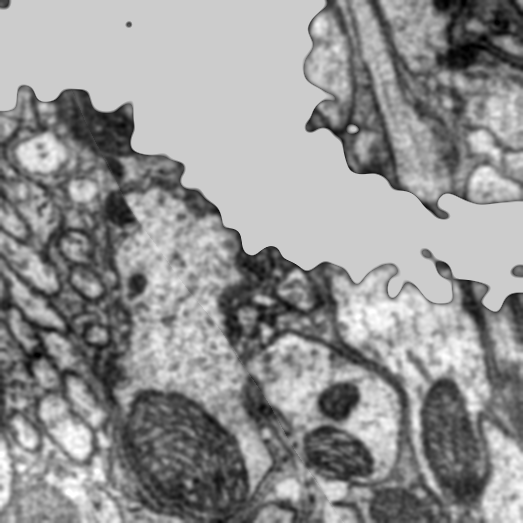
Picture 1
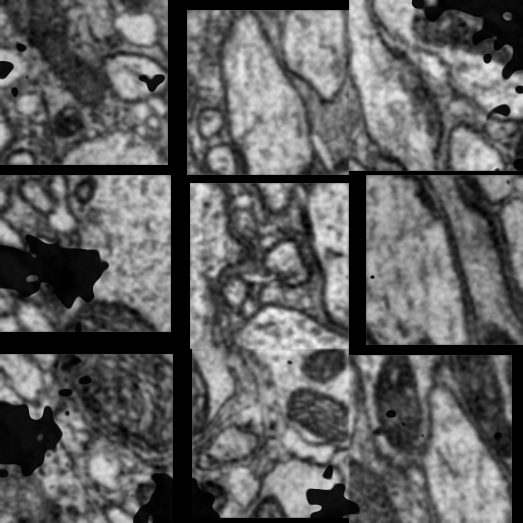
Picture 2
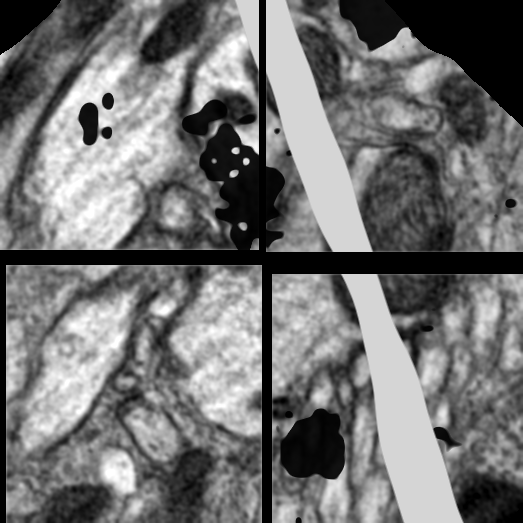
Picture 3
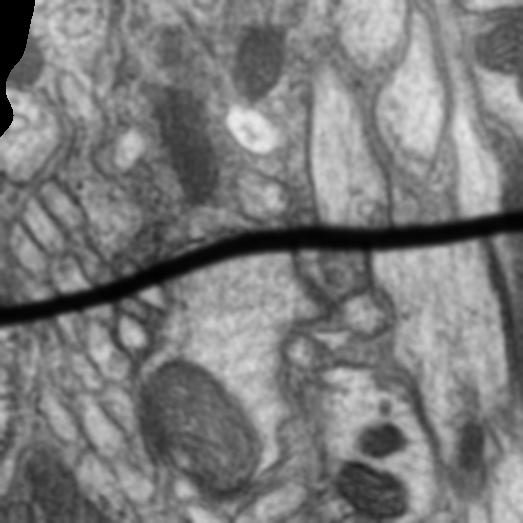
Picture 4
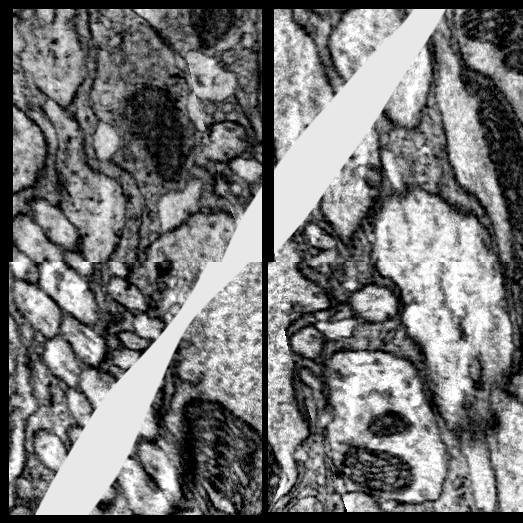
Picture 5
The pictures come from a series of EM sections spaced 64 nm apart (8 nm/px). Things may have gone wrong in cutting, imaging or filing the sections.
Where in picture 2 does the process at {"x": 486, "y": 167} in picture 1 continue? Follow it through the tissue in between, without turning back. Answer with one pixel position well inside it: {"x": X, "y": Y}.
{"x": 474, "y": 166}

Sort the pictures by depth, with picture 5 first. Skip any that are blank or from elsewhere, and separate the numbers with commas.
5, 4, 3, 2, 1

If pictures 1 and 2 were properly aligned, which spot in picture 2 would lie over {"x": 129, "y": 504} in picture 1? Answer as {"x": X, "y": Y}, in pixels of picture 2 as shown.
{"x": 68, "y": 436}

